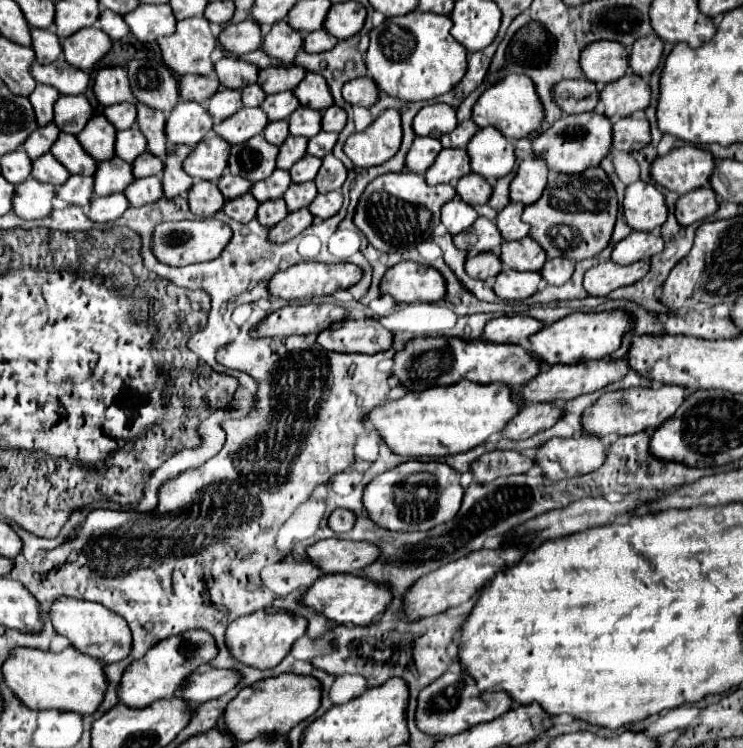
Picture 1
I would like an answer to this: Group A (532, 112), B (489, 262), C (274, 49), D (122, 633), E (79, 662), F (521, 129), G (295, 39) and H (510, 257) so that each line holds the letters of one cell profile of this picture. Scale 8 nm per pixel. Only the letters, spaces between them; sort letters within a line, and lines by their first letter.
A F
B
C G
D
E
H

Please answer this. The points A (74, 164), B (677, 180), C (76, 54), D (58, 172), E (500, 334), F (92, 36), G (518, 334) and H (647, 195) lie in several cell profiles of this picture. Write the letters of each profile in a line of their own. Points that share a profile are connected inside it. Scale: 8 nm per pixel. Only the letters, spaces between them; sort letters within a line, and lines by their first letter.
A
B
C F
D
E G
H

